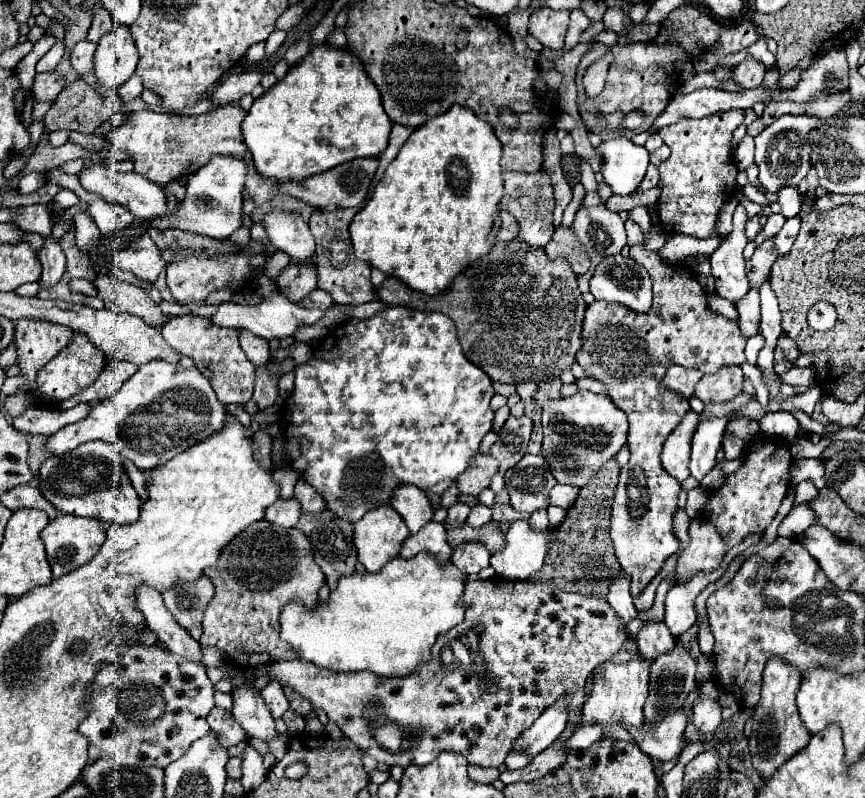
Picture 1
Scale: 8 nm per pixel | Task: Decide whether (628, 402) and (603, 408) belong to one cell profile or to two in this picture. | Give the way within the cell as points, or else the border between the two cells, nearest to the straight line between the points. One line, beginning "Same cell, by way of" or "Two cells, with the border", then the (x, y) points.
Two cells, with the border (610, 397), (611, 400), (615, 403), (615, 406), (618, 406), (627, 415), (627, 445)

